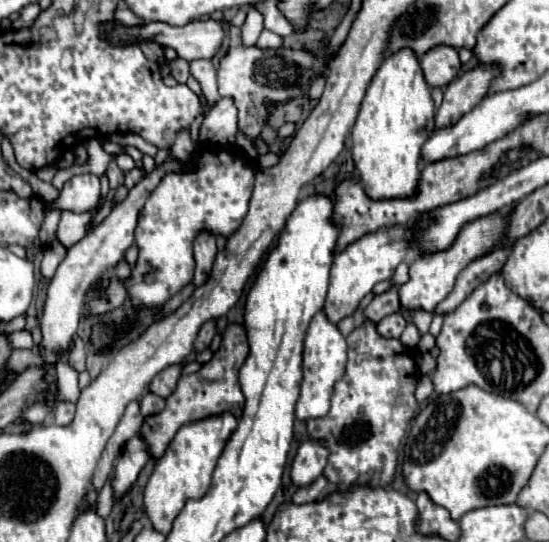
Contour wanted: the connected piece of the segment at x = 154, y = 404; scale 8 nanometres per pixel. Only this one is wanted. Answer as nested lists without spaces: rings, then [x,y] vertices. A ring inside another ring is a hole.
[[[147,392],[143,398],[141,398],[141,414],[143,416],[151,416],[151,414],[157,414],[165,408],[165,400]]]

